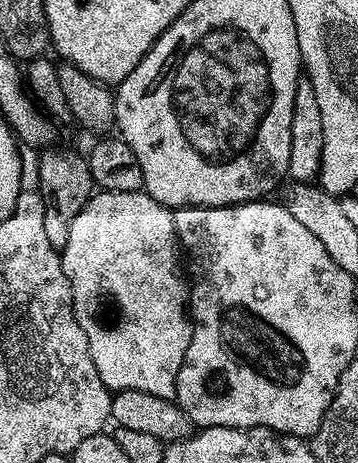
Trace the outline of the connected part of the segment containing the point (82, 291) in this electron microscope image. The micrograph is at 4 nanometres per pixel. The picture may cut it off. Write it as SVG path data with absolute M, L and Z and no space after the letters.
M96 191L81 214L73 218L61 259L73 294L75 317L81 330L85 330L85 338L89 338L89 350L103 385L115 392L141 390L157 394L157 398L175 400L177 374L181 362L185 362L185 350L189 350L192 323L189 284L181 263L172 209L157 203L144 191Z

